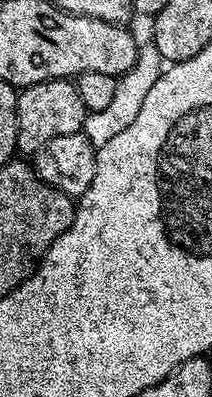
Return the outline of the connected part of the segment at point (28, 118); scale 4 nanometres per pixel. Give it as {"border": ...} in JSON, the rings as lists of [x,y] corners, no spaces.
{"border":[[[72,78],[48,79],[20,88],[17,93],[17,151],[22,156],[32,157],[47,141],[81,131],[86,114],[83,97],[79,97],[79,89]]]}

